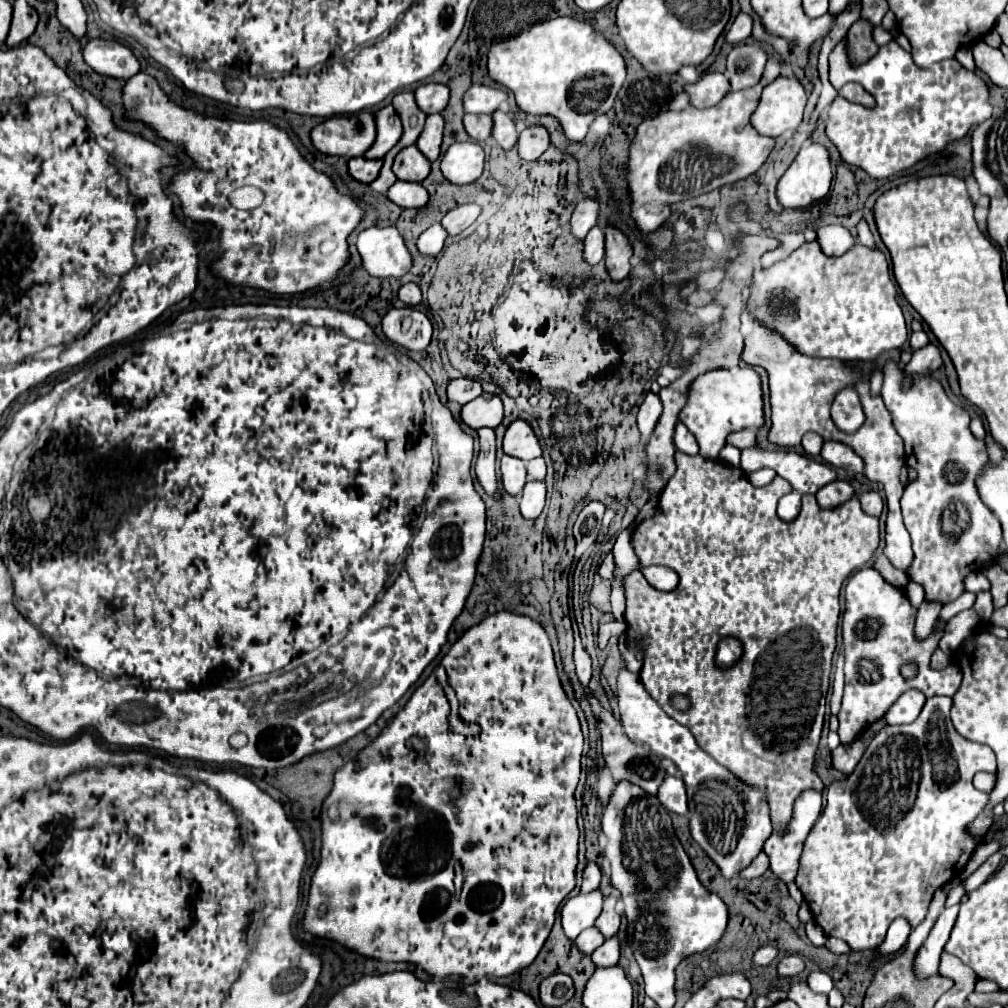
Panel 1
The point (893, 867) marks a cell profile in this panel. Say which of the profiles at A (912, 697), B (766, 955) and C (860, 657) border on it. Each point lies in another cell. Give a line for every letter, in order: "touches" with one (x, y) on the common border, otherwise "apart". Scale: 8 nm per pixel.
A: touches (912, 721)
B: apart
C: touches (940, 695)

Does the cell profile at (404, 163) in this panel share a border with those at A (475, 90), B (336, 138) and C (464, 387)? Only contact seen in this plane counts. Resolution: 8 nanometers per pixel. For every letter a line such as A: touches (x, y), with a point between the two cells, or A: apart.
A: apart
B: apart
C: apart

